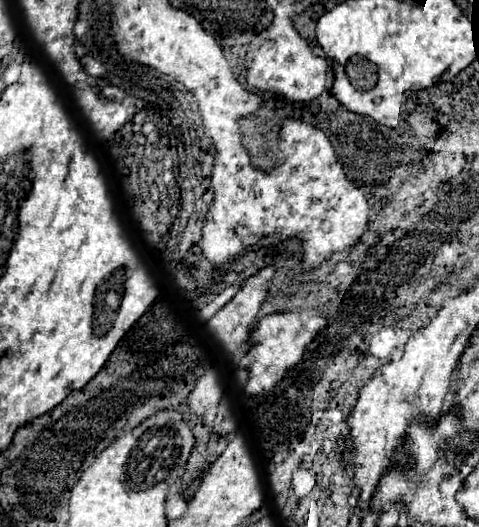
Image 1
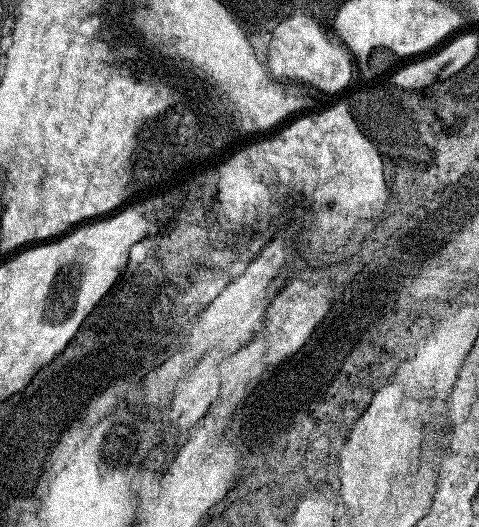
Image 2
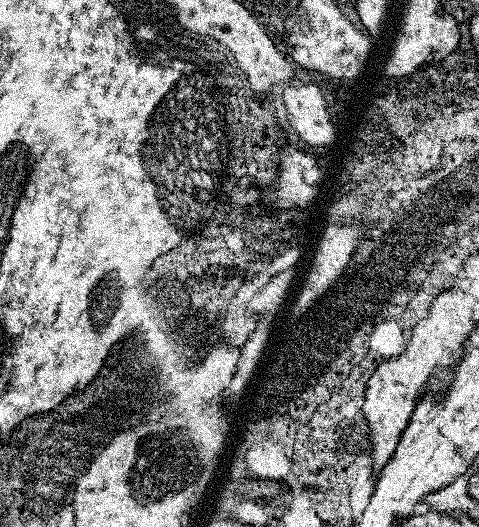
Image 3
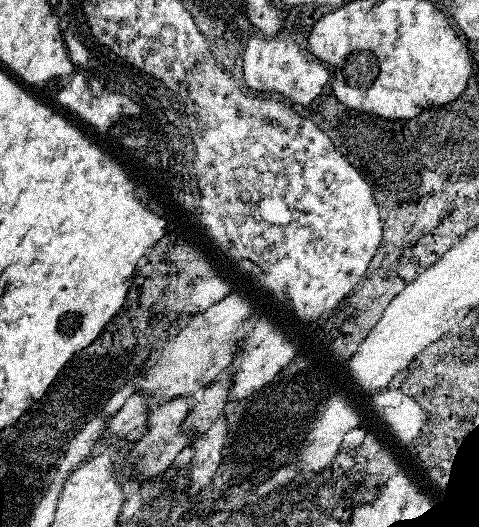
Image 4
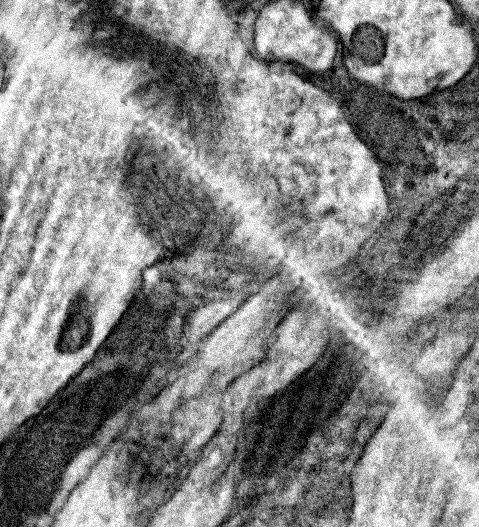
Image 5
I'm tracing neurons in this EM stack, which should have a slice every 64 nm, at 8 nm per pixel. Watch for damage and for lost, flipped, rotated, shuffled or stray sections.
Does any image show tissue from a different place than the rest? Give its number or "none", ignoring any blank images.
none

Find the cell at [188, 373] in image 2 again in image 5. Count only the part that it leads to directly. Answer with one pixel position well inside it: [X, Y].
[194, 424]

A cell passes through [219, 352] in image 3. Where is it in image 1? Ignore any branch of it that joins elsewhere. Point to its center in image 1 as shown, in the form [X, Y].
[208, 391]

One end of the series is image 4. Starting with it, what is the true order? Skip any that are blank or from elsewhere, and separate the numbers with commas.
4, 5, 2, 1, 3

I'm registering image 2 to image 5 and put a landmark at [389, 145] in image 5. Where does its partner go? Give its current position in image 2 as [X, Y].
[390, 138]

